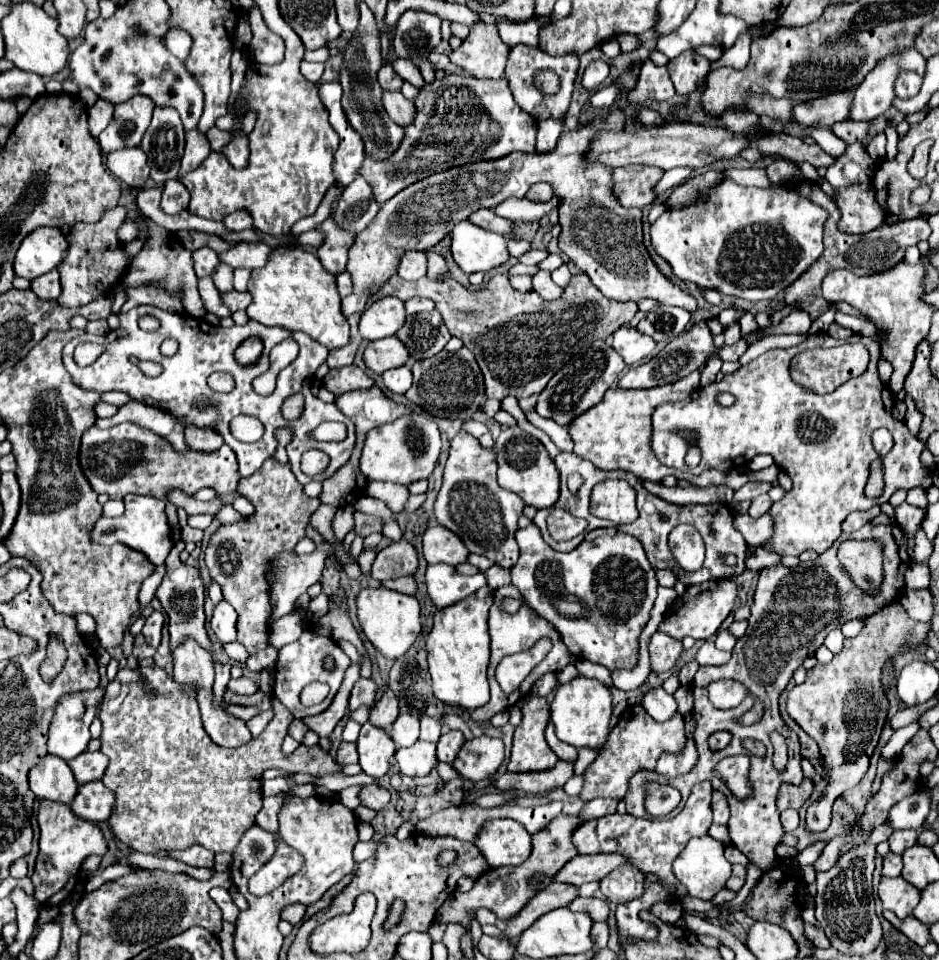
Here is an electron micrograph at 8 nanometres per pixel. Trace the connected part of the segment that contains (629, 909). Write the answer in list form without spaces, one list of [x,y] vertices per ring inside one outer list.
[[[699,782],[693,786],[693,792],[685,804],[685,808],[671,820],[655,820],[655,818],[635,818],[631,814],[609,814],[599,818],[597,822],[585,822],[573,832],[573,844],[579,854],[597,854],[597,852],[617,852],[623,854],[633,866],[637,866],[645,874],[645,892],[641,898],[617,906],[617,928],[619,938],[631,940],[653,940],[658,935],[657,927],[639,919],[641,910],[649,910],[649,906],[657,902],[673,902],[687,896],[685,886],[673,876],[671,864],[685,848],[689,838],[705,836],[709,826],[713,824],[711,814],[711,782]]]

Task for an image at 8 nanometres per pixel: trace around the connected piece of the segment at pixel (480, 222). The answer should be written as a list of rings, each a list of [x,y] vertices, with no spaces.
[[[481,208],[477,212],[473,212],[469,216],[469,222],[479,226],[479,228],[485,228],[489,232],[497,232],[497,234],[503,234],[503,236],[513,236],[513,224],[497,214],[493,214],[491,208]]]

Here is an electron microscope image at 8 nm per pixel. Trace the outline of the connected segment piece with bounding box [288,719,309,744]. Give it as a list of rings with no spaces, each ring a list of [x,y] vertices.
[[[294,719],[288,728],[288,734],[301,744],[303,736],[308,731],[308,727],[298,719]]]

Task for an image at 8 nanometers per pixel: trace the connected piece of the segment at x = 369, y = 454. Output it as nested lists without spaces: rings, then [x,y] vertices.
[[[409,414],[395,422],[373,428],[367,434],[363,454],[361,454],[361,472],[367,480],[389,480],[409,486],[421,478],[427,478],[437,462],[441,452],[439,428],[429,414]]]

